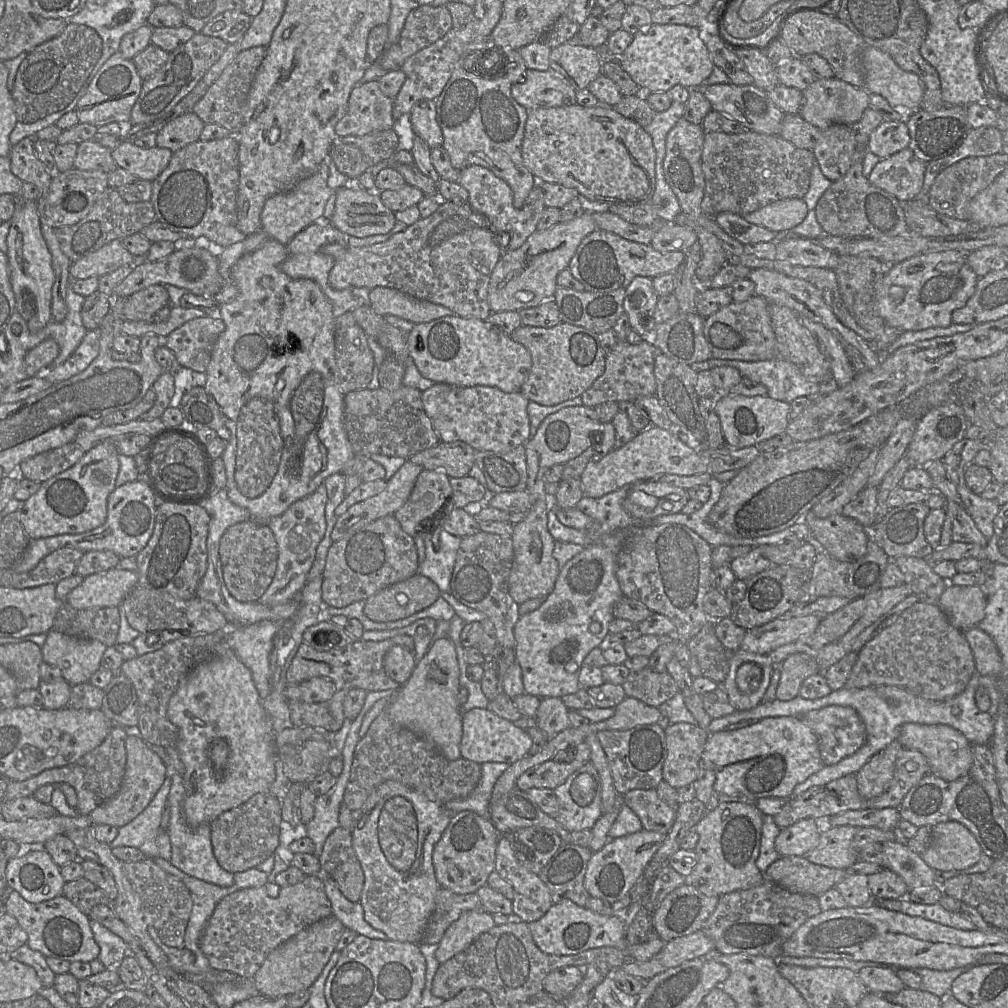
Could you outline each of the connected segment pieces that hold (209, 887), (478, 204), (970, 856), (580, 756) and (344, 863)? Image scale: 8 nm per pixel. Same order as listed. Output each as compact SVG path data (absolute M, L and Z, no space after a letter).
M156 858L153 860L161 869L182 881L188 888L193 902L191 915L193 914L197 903L202 904L202 902L206 902L207 898L214 898L217 904L226 895L237 891L235 884L232 886L218 886L212 883L204 882L188 876L163 858Z
M472 165L460 170L457 183L467 190L468 205L487 221L501 255L520 248L536 232L538 221L546 208L540 183L530 191L521 209L514 207L513 193L508 184L486 168Z
M940 822L931 831L930 844L921 856L935 871L962 870L980 860L983 854L980 844L960 822Z
M586 742L576 745L577 756L570 762L549 760L524 772L516 782L516 788L527 791L530 788L548 788L554 790L563 784L570 775L590 761L591 750Z
M344 804L340 808L339 824L326 839L323 850L318 857L322 872L327 873L336 883L341 893L352 902L359 902L364 886L364 873L352 846L351 832L355 824L365 813L360 810L351 811Z

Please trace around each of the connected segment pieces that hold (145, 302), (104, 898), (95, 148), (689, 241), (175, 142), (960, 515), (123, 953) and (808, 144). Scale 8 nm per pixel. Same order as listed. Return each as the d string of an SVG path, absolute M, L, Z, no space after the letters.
M153 285L125 299L122 317L127 321L152 321L154 315L169 306L169 293L163 285Z
M85 878L66 882L62 895L87 916L97 905L112 904L112 900L102 889Z
M94 141L78 144L74 168L85 171L110 173L118 168L112 157L112 150Z
M666 222L657 226L650 246L662 253L685 252L696 242L697 235L693 229L676 222Z
M186 113L167 122L156 134L156 147L173 153L200 140L205 123L194 113Z
M947 499L944 506L952 522L952 540L954 542L974 543L984 547L989 537L976 525L965 509L952 499Z
M90 920L90 927L94 939L100 947L98 960L106 968L117 969L126 956L133 956L128 944L100 923Z
M800 114L785 115L778 135L798 148L813 151L822 131L805 121Z

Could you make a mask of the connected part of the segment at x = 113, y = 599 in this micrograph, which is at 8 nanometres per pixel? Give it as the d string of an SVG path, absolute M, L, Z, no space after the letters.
M118 567L85 577L65 603L76 609L120 607L138 585L138 573Z

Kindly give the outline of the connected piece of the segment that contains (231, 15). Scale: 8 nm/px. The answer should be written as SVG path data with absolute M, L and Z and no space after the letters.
M228 10L209 21L200 34L223 39L228 45L235 44L249 29L252 18L242 11Z

